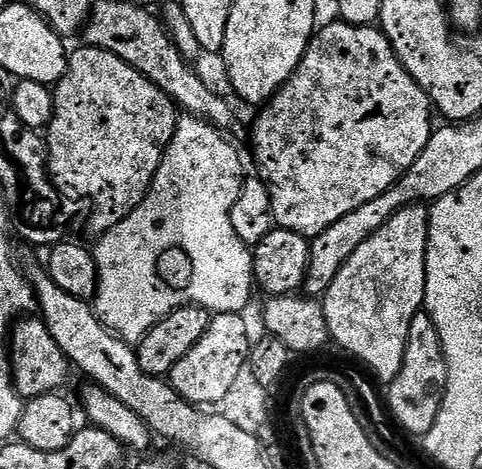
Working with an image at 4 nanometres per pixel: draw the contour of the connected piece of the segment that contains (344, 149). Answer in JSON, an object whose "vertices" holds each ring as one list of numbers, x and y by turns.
{"vertices":[[336,20,329,27,318,29,309,47,305,50,305,55,301,63,297,65,297,71,277,89,276,94,260,107,259,113,251,123,253,130,253,158,257,161,259,177,269,185,269,195,271,196,271,208,273,209,274,223,280,229,290,230,296,234,303,235,304,238,313,239,319,236,335,220,347,216,347,212,355,212,355,208,367,204,367,200,375,200,375,196,383,196,387,188,391,188,415,164,419,152,427,148,427,140,433,135,435,129,434,111,431,109,429,97,415,84,415,80,405,71,403,64,395,56,387,36,376,26,356,26,346,22]]}

